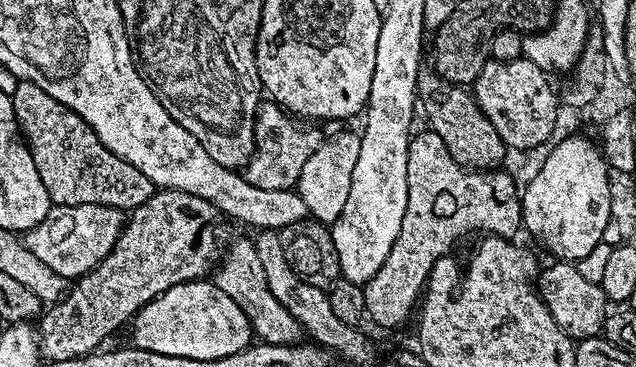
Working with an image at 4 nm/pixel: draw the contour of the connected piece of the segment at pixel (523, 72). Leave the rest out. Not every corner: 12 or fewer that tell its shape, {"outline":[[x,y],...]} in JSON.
{"outline":[[490,58],[474,95],[505,149],[557,135],[558,92],[523,58]]}

